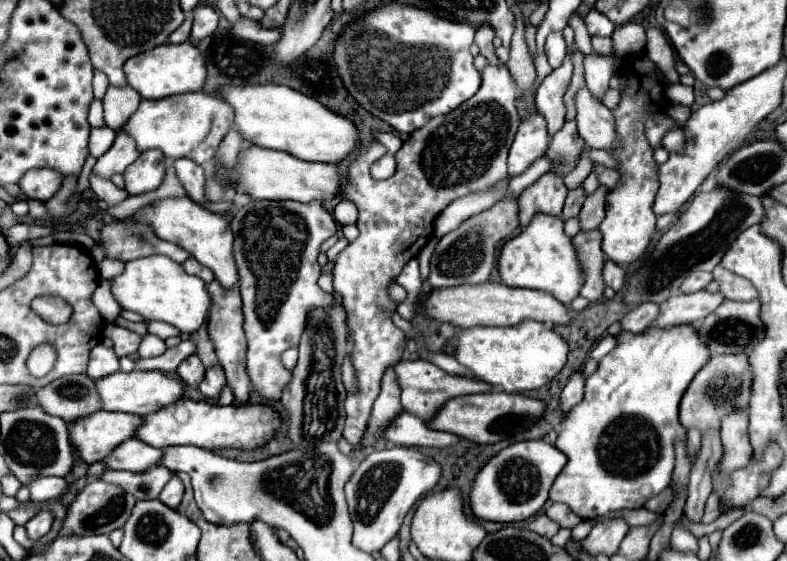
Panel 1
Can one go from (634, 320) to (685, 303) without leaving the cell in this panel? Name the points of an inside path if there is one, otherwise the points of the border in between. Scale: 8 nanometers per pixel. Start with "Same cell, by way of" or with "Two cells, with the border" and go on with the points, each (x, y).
Two cells, with the border (643, 333), (643, 331), (651, 324), (651, 321), (654, 321), (658, 317), (659, 305)

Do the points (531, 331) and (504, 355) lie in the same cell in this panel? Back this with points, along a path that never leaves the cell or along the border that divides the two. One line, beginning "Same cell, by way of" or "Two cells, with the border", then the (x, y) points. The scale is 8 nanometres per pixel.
Same cell, by way of (506, 349)

